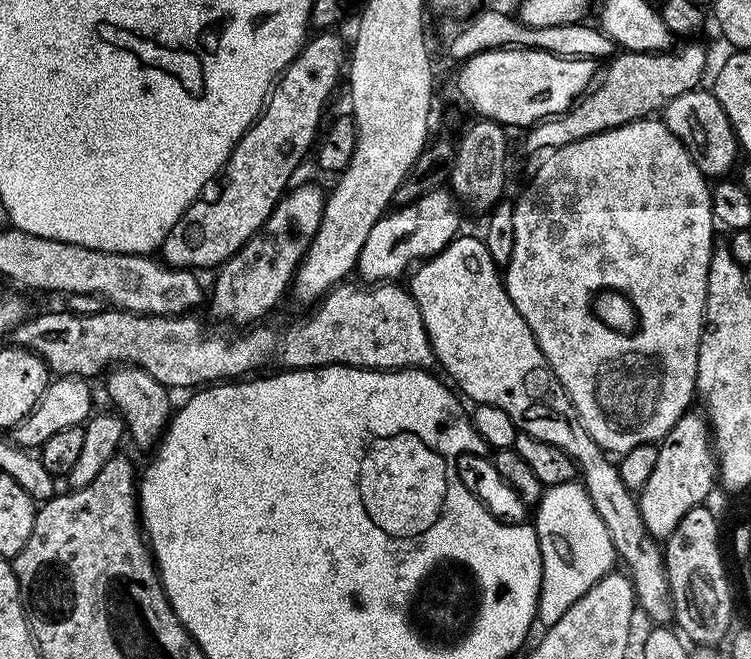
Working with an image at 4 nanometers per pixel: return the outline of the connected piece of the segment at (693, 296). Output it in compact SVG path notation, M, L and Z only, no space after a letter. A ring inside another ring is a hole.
M645 118L635 120L629 124L623 124L617 128L611 128L609 132L599 132L593 136L582 138L578 142L570 142L570 146L562 146L555 150L549 151L543 157L544 161L536 168L536 173L532 176L532 181L524 188L524 193L520 197L515 197L512 213L514 214L514 246L513 253L510 256L507 267L503 269L504 286L507 288L510 298L514 302L514 306L518 310L518 314L522 314L522 318L526 318L526 326L530 326L530 330L534 334L534 338L538 342L538 346L542 350L542 354L550 362L550 366L554 370L554 374L558 378L558 382L562 382L562 386L566 390L566 394L570 398L570 402L576 411L576 419L580 422L580 427L584 429L584 435L594 438L594 442L598 447L603 448L609 454L623 454L634 450L634 446L642 446L643 444L656 444L663 440L664 435L674 426L674 422L678 422L678 418L689 411L691 400L694 400L694 391L696 389L696 362L698 360L698 346L700 345L700 335L704 332L704 303L706 302L706 282L710 274L710 258L712 257L712 249L714 241L712 241L712 228L714 229L714 217L712 215L712 190L709 181L698 170L698 166L690 158L690 154L682 146L682 142L678 142L678 138L667 126L664 125L663 119ZM603 291L624 293L627 303L636 304L636 308L640 308L640 312L644 312L644 332L636 332L636 336L632 336L632 340L628 340L628 336L612 336L612 332L608 332L608 328L604 328L606 322L596 316L593 308L594 294Z

